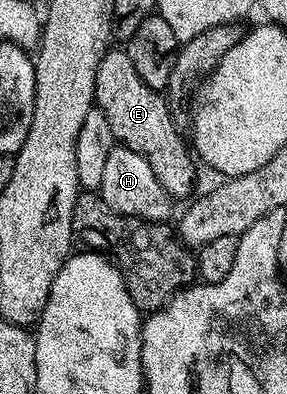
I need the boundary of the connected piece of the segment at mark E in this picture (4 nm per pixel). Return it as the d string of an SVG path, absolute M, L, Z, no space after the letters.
M108 49L101 60L101 68L97 68L95 106L105 112L105 120L109 120L109 128L113 128L116 143L145 156L145 160L149 160L149 168L153 168L153 176L157 176L161 188L165 188L172 199L190 199L191 189L195 186L197 162L189 149L188 139L179 135L171 119L172 107L168 99L160 91L149 88L149 84L137 76L137 68L133 68L133 60L129 60L126 49L115 49Z

